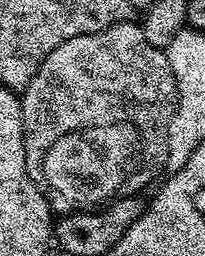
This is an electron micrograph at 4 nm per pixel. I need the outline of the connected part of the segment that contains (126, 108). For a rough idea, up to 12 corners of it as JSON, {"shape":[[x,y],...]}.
{"shape":[[138,21],[65,40],[22,91],[56,215],[164,173],[179,93]]}

